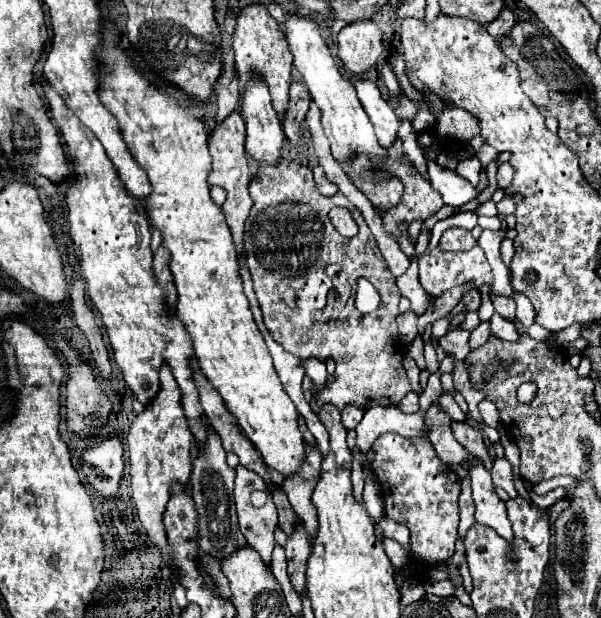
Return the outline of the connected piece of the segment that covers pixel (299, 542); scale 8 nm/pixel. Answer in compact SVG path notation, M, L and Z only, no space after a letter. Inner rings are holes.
M303 522L295 524L295 532L287 538L285 554L287 554L287 572L293 588L297 590L297 596L305 594L305 560L309 560L309 548L311 538L307 536Z

